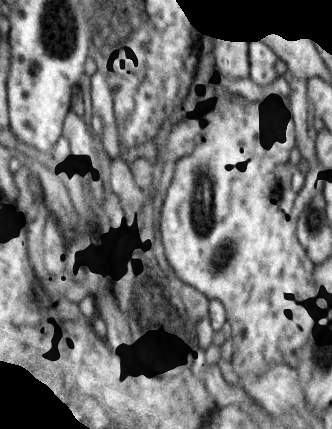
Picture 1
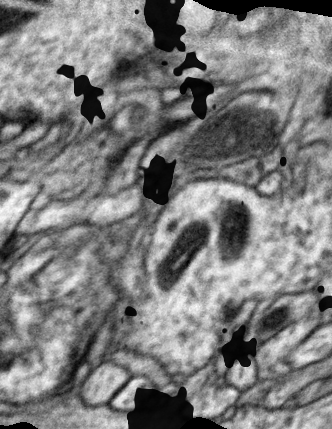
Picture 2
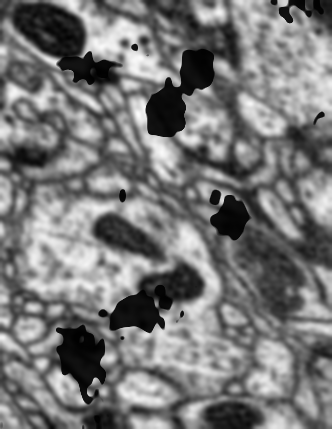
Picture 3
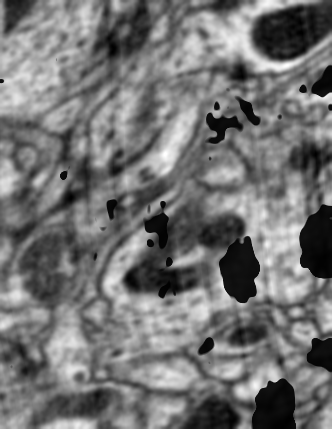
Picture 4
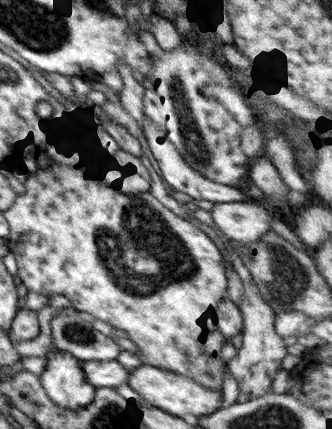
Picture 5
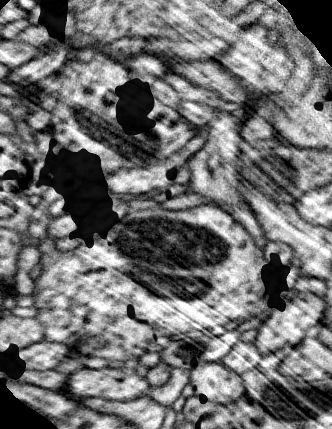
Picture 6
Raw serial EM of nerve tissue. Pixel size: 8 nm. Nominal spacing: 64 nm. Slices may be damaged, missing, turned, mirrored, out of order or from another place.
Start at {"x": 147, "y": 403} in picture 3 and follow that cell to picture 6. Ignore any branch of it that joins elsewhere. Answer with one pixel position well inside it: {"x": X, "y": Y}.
{"x": 286, "y": 326}

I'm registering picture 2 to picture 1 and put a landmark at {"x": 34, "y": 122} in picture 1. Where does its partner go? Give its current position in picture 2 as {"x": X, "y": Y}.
{"x": 2, "y": 199}

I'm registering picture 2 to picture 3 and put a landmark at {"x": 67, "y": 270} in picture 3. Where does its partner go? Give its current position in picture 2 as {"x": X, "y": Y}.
{"x": 193, "y": 325}

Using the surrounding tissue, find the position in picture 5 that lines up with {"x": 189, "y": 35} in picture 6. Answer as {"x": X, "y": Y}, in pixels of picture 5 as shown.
{"x": 311, "y": 91}

